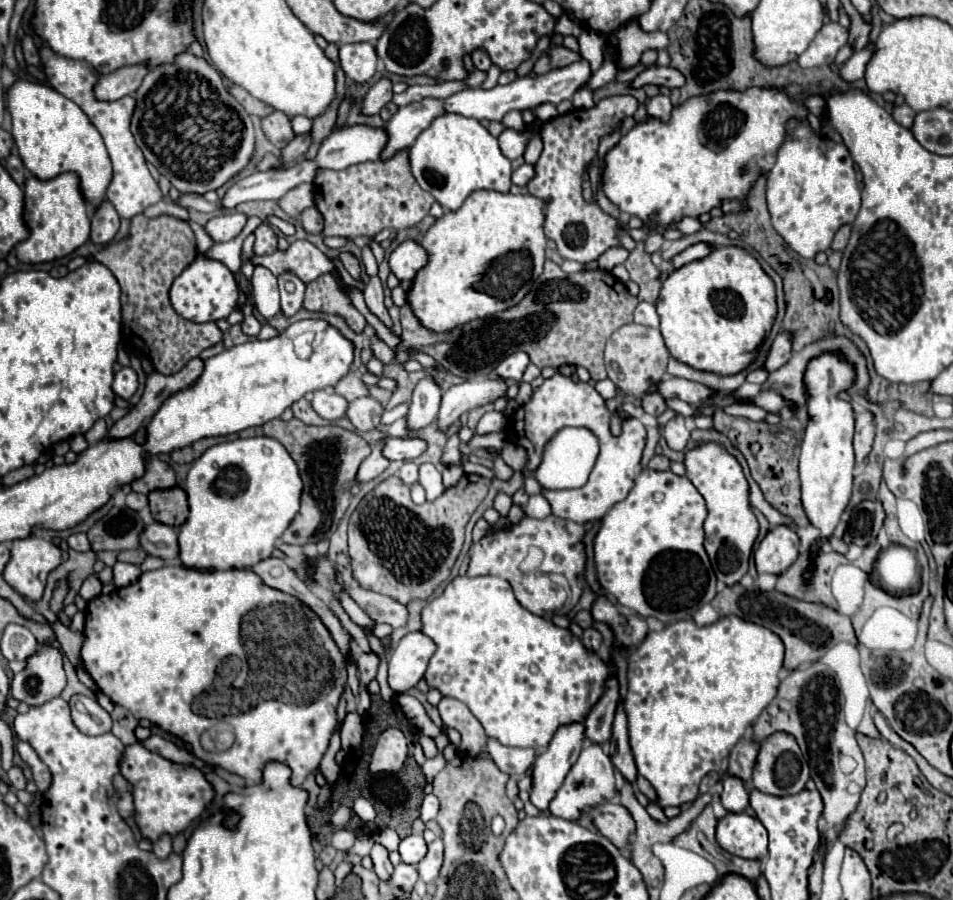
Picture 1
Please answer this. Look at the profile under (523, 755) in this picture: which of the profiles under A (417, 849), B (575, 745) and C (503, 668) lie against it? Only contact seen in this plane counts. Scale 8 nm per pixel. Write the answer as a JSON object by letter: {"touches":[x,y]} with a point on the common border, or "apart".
{"A":"apart","B":{"touches":[534,759]},"C":{"touches":[512,746]}}

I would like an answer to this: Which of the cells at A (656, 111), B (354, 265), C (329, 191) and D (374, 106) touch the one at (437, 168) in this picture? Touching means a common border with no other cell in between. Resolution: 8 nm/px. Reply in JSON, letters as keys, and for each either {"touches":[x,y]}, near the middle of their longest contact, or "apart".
{"A":"apart","B":"apart","C":{"touches":[416,180]},"D":"apart"}

